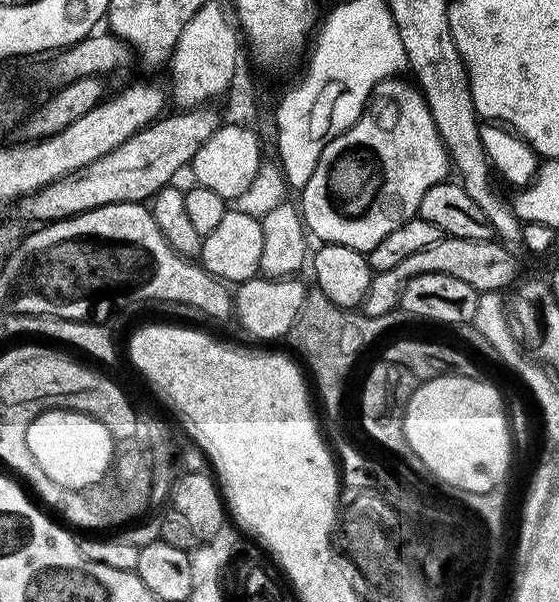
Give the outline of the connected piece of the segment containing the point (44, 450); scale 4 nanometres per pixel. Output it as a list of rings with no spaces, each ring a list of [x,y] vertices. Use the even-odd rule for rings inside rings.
[[[67,408],[43,410],[27,427],[27,455],[48,481],[65,490],[84,488],[90,490],[112,471],[117,447],[111,432],[94,415],[71,412]]]

